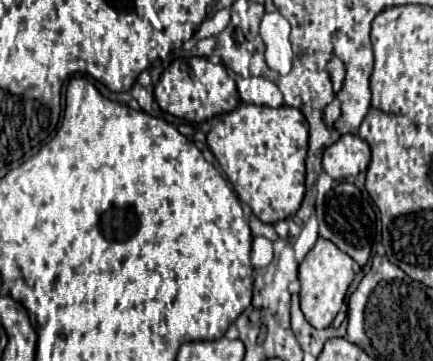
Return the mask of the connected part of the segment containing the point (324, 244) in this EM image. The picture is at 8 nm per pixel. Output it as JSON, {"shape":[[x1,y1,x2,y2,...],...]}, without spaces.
{"shape":[[319,238,317,244,309,250,309,254,299,264,299,282,301,282,301,310,311,326,327,328,339,310,345,304,347,290,353,282,353,260,339,250,333,242]]}

